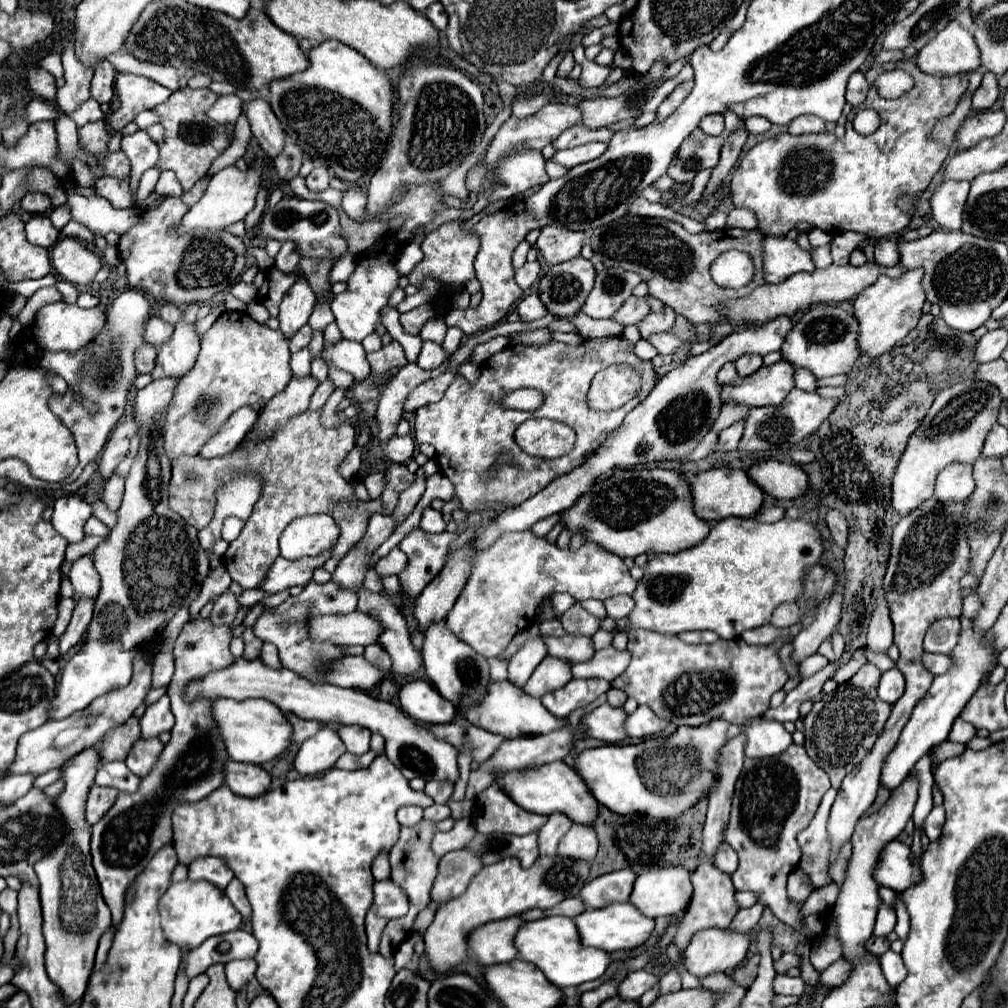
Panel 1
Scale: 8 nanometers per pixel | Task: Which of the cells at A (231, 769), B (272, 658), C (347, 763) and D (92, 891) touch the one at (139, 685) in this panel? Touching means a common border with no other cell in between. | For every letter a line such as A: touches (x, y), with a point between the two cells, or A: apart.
A: apart
B: apart
C: apart
D: touches (78, 753)

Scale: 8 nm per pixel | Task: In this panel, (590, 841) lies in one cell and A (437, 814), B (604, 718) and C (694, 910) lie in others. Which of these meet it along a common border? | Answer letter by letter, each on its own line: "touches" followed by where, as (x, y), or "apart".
A: apart
B: apart
C: apart

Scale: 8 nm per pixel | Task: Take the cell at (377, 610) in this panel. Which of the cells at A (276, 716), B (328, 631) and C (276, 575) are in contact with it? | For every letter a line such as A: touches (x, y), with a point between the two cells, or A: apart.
A: apart
B: touches (373, 617)
C: apart

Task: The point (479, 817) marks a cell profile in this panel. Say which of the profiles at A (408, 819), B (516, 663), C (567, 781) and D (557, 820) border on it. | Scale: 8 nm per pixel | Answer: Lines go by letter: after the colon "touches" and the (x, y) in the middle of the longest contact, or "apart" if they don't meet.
A: apart
B: apart
C: touches (516, 803)
D: touches (543, 824)

